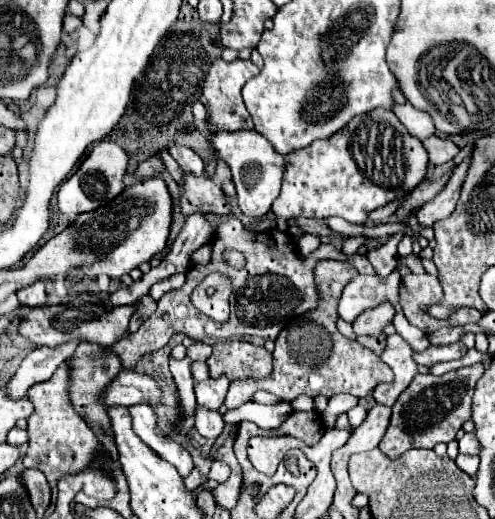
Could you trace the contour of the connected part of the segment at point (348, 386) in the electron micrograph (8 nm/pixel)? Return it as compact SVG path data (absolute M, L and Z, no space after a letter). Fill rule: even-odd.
M320 261L314 273L320 291L318 309L306 313L302 321L290 327L290 331L282 331L278 335L274 349L274 359L278 359L278 363L274 365L274 371L268 379L246 379L234 381L230 385L228 395L224 399L226 407L234 409L242 403L252 401L252 395L260 389L268 389L270 393L280 395L284 401L294 401L298 395L326 395L330 399L338 393L348 393L362 399L372 393L376 385L392 381L392 371L384 361L380 361L378 355L362 347L358 341L346 339L336 329L338 301L344 285L358 275L356 269L348 261Z

